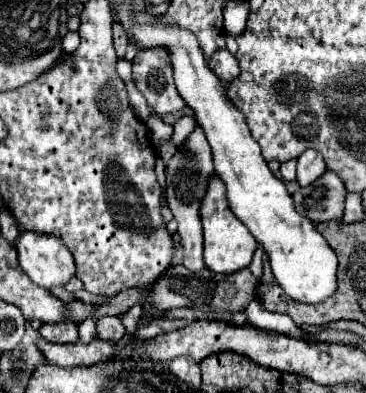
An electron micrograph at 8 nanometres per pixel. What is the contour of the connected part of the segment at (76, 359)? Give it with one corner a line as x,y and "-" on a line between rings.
46,339
36,341
42,355
48,363
56,363
58,367
90,367
96,363
106,363
110,353
114,351
114,343
106,343
102,339
94,339
92,343
48,343

